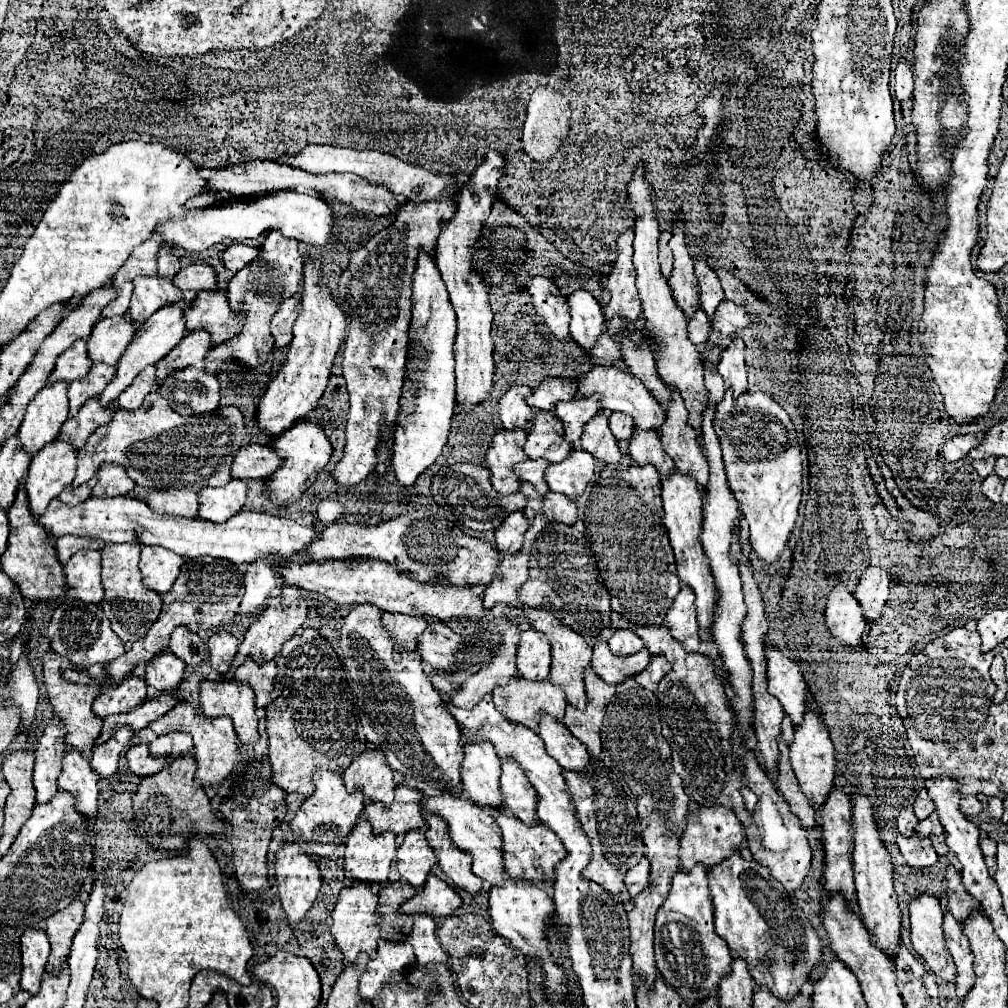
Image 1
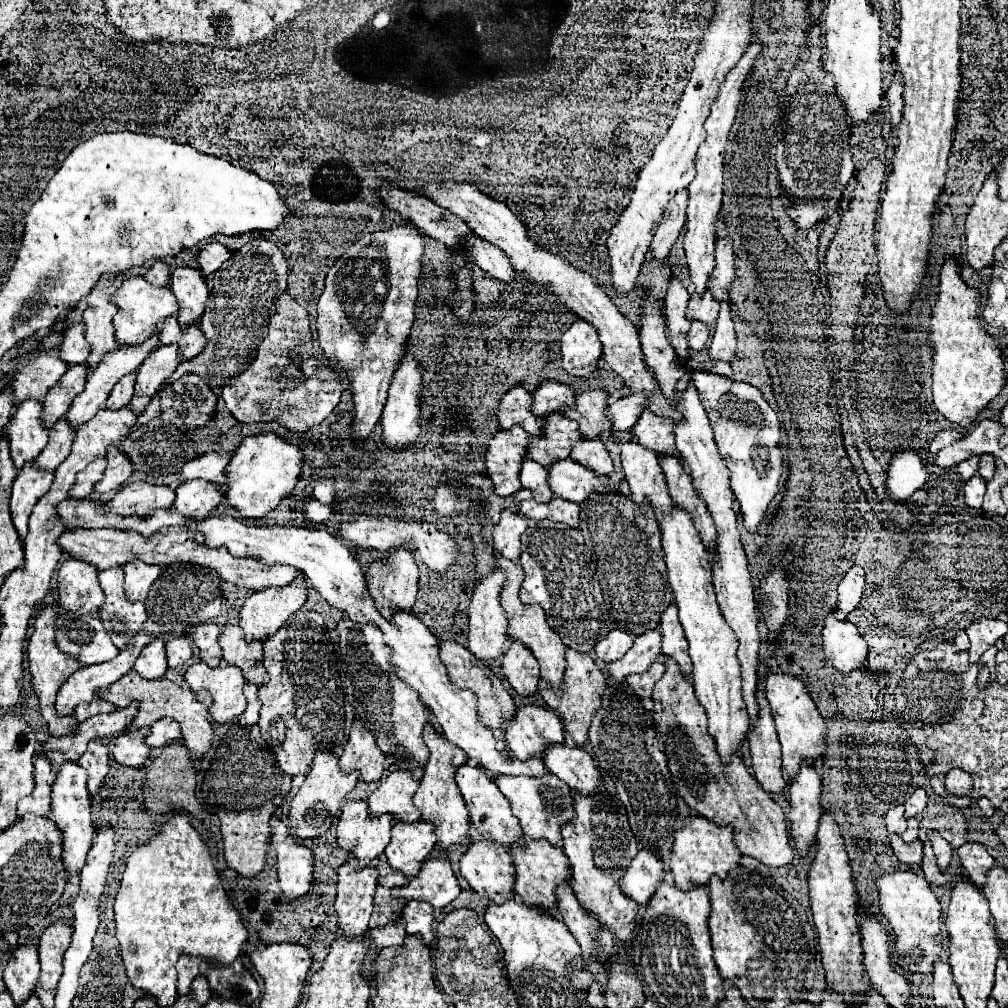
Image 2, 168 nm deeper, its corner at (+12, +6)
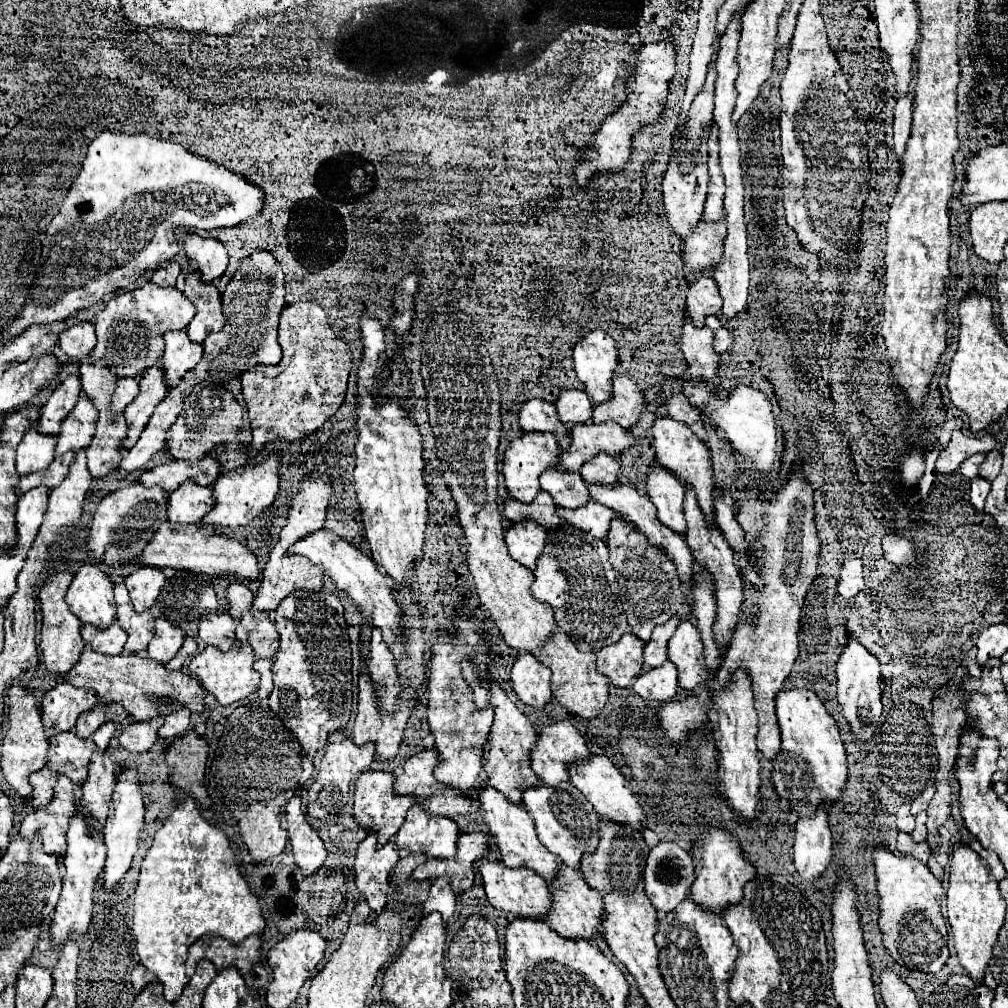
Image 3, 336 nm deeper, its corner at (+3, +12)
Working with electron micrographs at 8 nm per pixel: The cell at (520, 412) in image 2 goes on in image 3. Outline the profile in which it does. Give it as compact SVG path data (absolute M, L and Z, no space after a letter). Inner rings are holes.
M531 399L523 403L519 423L523 431L549 431L557 437L559 447L569 447L569 429L557 419L555 405L543 399Z

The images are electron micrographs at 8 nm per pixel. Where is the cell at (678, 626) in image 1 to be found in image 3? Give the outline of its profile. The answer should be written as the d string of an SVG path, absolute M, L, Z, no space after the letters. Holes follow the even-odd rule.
M689 619L681 621L673 637L669 639L669 661L675 663L679 671L679 685L683 689L693 689L709 675L705 671L701 651L701 637L697 635L695 625Z

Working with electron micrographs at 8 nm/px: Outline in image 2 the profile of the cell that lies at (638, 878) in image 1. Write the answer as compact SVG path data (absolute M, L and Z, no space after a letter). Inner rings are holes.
M644 849L632 859L630 869L624 871L620 887L630 899L634 899L640 905L646 905L654 895L658 883L664 881L664 871L666 867L662 859Z

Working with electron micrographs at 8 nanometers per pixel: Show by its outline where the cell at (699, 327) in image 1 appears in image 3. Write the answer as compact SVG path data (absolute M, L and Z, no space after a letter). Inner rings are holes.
M707 317L705 325L713 329L713 335L715 335L713 347L715 347L715 351L717 351L717 353L727 351L729 345L731 345L731 337L729 337L729 331L719 323L719 319L717 319L717 317Z

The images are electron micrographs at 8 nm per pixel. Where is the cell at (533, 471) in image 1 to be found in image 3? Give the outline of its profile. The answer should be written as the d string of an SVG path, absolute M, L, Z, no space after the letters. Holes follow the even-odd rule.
M549 467L549 471L541 473L539 483L541 483L541 489L551 493L553 501L559 507L575 509L589 501L587 483L581 479L579 473L569 473L557 467Z

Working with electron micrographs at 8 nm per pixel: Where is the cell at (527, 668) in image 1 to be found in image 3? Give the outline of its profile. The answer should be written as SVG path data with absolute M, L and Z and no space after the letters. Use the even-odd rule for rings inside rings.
M519 653L511 669L511 681L513 681L513 691L525 705L543 709L543 705L551 699L549 679L551 679L551 669L539 663L533 653Z

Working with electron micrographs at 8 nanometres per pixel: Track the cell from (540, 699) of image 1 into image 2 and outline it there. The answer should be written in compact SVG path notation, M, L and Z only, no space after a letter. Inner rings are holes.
M520 705L516 717L504 725L504 731L510 751L520 761L530 757L542 759L548 747L564 743L560 717L550 709L534 705Z

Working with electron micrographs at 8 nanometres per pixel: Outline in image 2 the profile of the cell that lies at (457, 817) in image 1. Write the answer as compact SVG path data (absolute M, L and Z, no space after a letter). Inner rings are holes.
M478 839L460 859L460 873L470 887L496 905L514 897L514 861L504 847Z

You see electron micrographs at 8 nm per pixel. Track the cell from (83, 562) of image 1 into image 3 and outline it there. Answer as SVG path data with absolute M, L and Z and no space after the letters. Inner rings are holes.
M83 563L79 567L65 599L81 623L93 623L103 629L115 621L113 583L97 563Z

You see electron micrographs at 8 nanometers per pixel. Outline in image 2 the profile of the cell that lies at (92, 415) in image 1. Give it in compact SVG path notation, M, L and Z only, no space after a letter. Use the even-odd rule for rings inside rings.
M58 421L52 429L50 429L50 441L44 447L44 451L40 453L40 457L34 461L36 469L40 471L56 471L56 467L70 455L70 447L74 441L74 431L68 425L68 421Z

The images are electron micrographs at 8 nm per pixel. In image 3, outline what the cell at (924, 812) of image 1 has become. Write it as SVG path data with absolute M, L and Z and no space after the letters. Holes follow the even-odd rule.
M934 788L926 789L913 803L911 803L911 813L913 815L917 815L917 813L921 813L921 811L925 811L927 809L927 805L929 805L929 799L934 795Z

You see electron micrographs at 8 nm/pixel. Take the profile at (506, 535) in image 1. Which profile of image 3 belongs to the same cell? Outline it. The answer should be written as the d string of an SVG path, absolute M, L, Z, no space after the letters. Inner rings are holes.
M521 519L505 531L505 543L515 561L535 569L535 561L545 547L545 535L545 529L533 519Z

